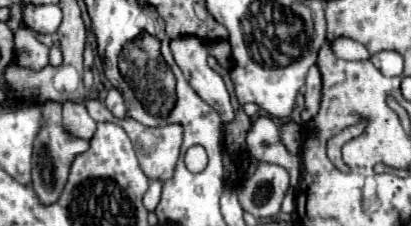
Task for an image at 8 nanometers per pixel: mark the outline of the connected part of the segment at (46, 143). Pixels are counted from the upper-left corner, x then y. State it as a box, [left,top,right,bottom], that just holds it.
[32,101,88,205]

